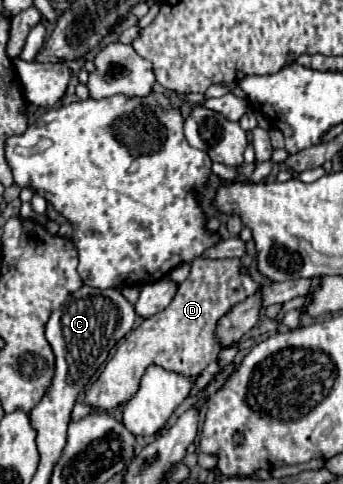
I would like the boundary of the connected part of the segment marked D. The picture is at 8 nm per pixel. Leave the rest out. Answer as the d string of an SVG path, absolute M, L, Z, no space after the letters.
M195 258L189 278L179 284L171 304L163 312L143 320L129 336L125 336L115 356L101 372L99 380L87 390L85 400L97 410L111 410L119 404L125 404L131 400L131 396L135 396L135 388L139 388L139 380L151 364L159 364L161 368L179 372L181 376L199 376L221 352L221 344L215 338L215 326L219 318L223 318L235 304L243 302L259 288L251 276L239 272L239 264L241 262L237 258Z

